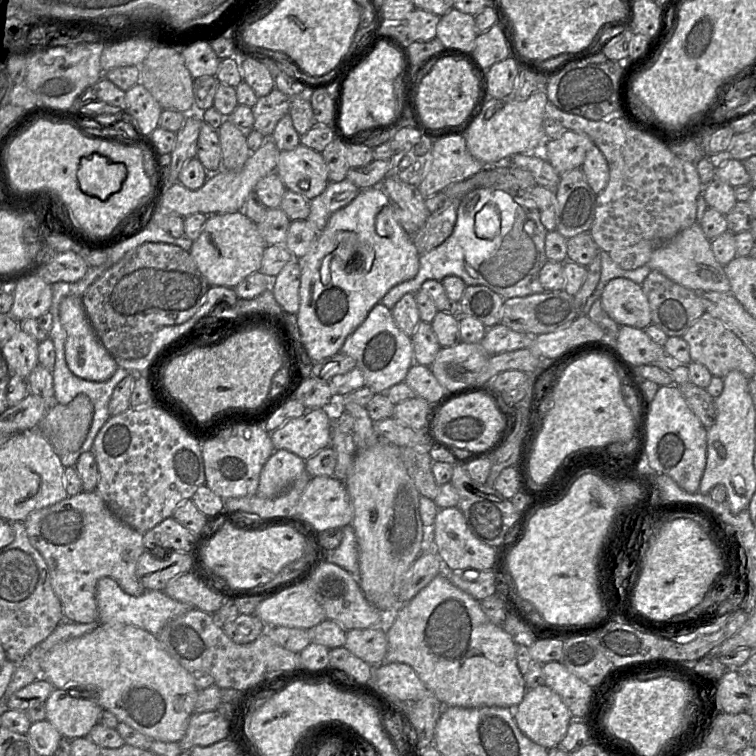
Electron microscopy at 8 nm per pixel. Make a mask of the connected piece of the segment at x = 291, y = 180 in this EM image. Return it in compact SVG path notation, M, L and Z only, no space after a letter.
M302 144L290 151L280 151L276 173L286 189L307 200L319 196L330 182L322 153Z

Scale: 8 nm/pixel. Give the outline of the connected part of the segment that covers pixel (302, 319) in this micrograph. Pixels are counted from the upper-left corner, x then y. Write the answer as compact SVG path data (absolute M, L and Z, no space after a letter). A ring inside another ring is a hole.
M379 186L361 189L347 206L334 212L314 245L301 259L300 306L297 322L308 356L319 362L340 352L346 338L367 318L371 309L394 286L413 279L419 271L420 254L396 219L393 204Z

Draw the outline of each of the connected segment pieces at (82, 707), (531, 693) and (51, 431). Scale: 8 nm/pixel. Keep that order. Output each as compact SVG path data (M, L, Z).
M79 688L54 689L45 701L46 721L69 740L87 736L99 722L103 710L98 703L75 696L81 691Z
M546 685L527 689L513 714L522 733L548 750L559 747L573 721L561 697Z
M78 394L68 404L52 406L37 427L60 457L81 448L89 432L93 412L90 398Z

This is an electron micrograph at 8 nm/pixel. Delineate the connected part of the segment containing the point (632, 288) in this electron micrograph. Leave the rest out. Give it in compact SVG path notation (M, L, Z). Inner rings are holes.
M624 277L613 278L599 298L608 315L619 325L645 329L651 322L651 309L642 286Z

